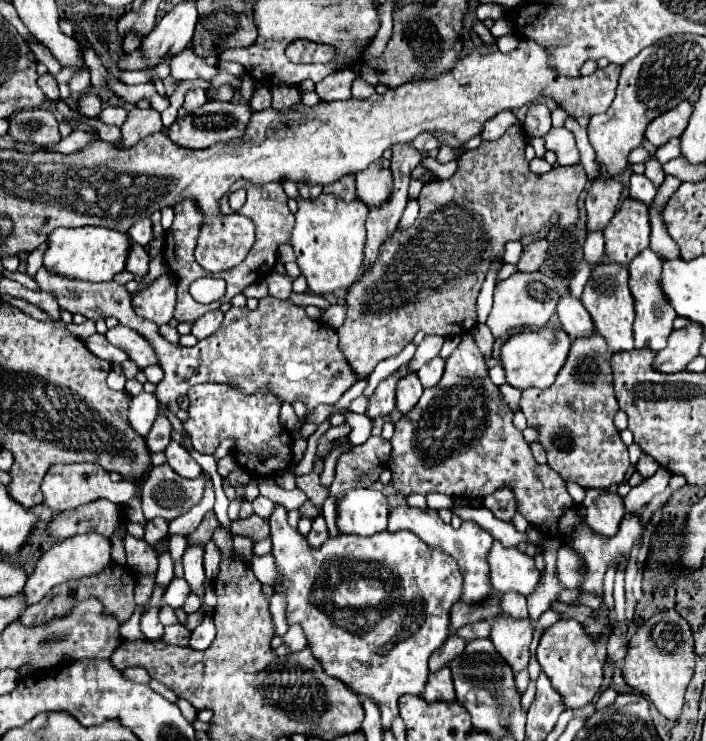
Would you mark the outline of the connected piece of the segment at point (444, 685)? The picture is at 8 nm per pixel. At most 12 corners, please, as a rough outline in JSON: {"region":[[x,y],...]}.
{"region":[[449,667],[429,675],[427,703],[455,701]]}

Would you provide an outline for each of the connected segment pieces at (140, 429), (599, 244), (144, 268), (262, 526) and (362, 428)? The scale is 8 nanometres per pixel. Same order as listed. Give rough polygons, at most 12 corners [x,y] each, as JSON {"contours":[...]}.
{"contours":[[[139,393],[129,407],[129,423],[147,435],[159,411],[151,393]],[[589,233],[585,241],[585,261],[601,263],[603,235]],[[131,243],[125,269],[143,277],[149,271],[149,255]],[[251,515],[233,521],[231,531],[253,541],[269,537],[269,521]],[[345,413],[351,443],[361,445],[371,437],[371,419],[361,413]]]}

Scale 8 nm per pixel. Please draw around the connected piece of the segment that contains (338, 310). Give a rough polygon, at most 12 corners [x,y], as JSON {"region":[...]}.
{"region":[[331,305],[321,321],[339,329],[347,315],[347,305]]}

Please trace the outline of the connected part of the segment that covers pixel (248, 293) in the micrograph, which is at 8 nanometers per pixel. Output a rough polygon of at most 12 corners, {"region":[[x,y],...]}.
{"region":[[265,281],[249,285],[243,293],[255,299],[267,297]]}

